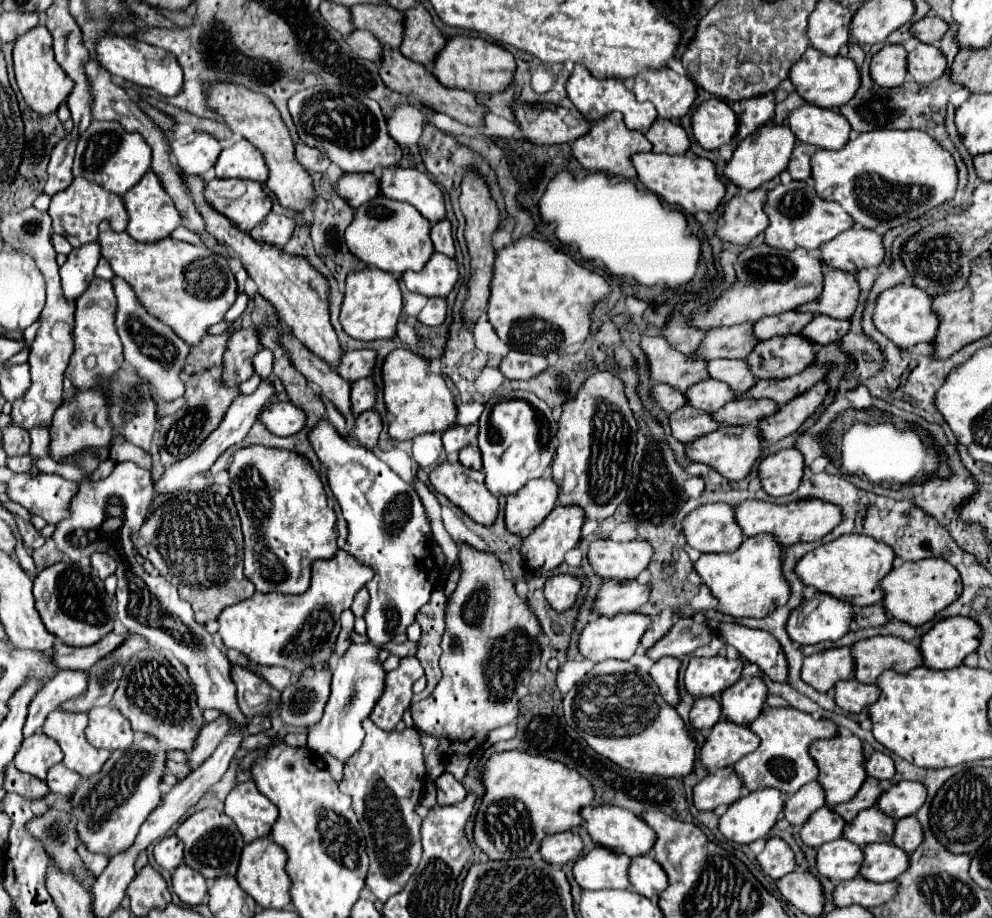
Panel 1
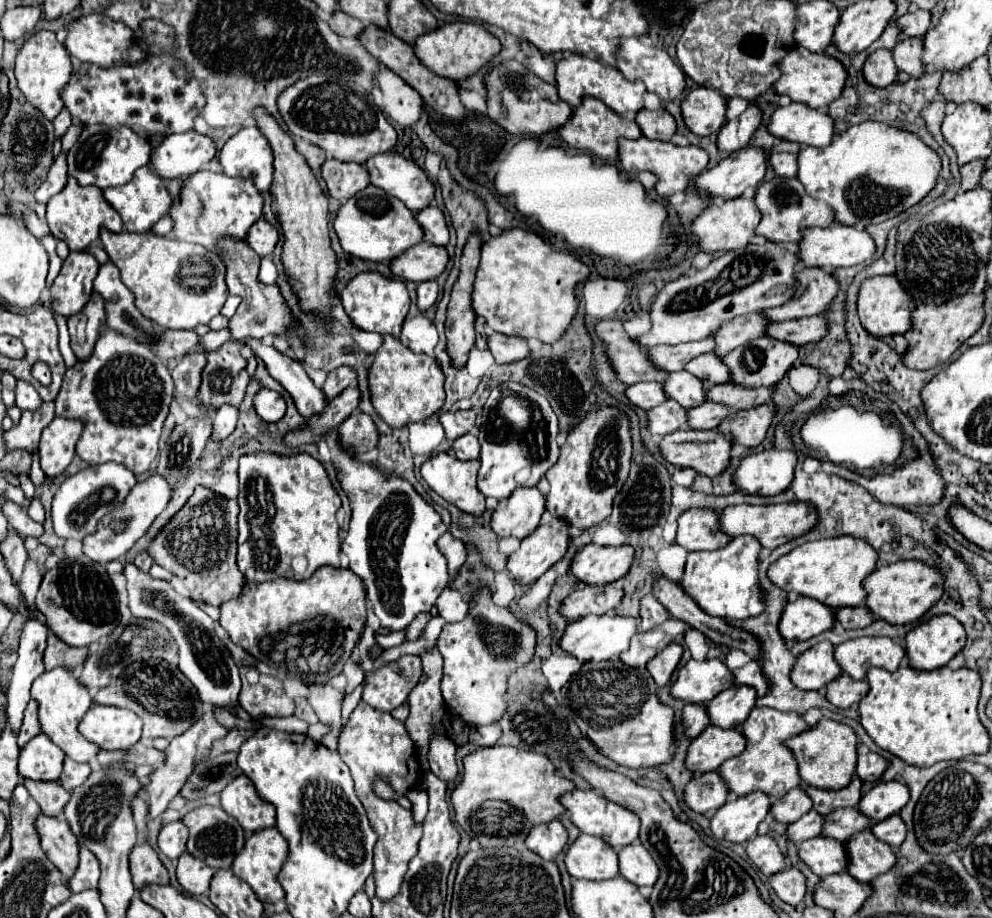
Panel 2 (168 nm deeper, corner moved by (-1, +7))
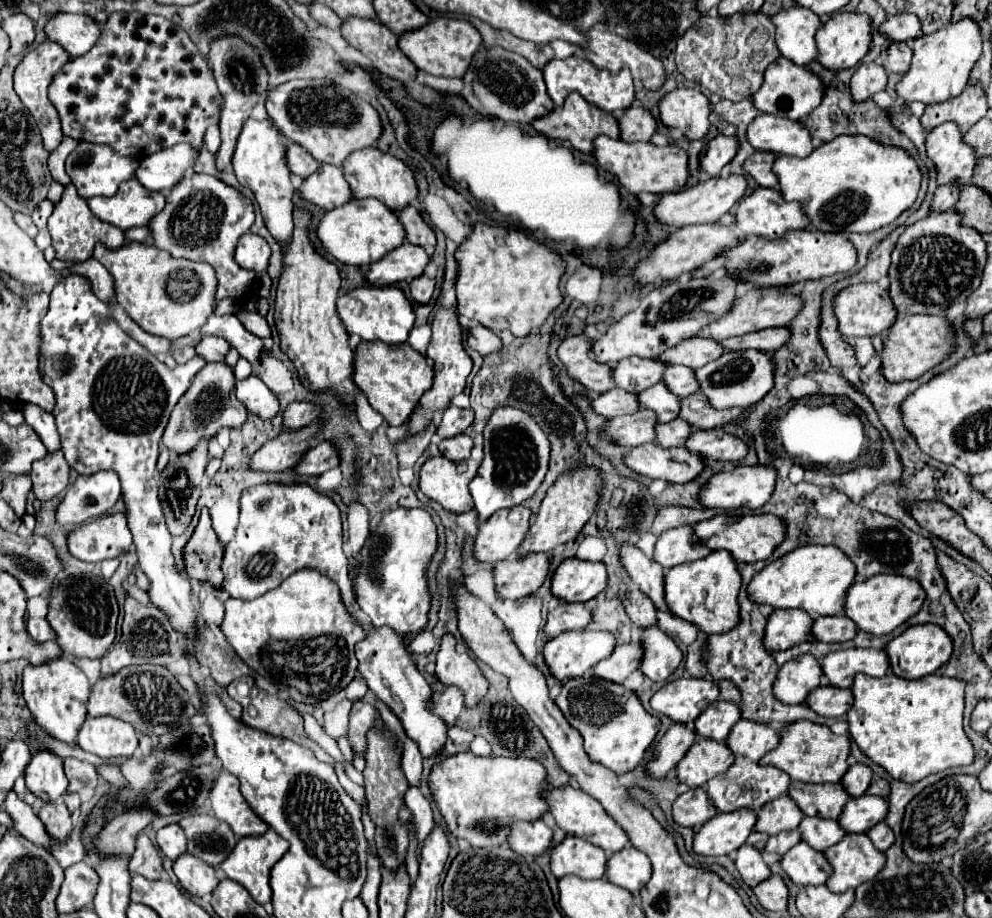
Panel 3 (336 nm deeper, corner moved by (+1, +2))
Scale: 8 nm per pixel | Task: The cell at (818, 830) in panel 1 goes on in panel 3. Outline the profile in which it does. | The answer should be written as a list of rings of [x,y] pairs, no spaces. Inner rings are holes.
[[[786,830],[786,832],[780,832],[776,836],[770,836],[768,844],[766,844],[766,850],[768,852],[776,852],[776,854],[786,854],[792,846],[796,846],[800,842],[800,830]]]

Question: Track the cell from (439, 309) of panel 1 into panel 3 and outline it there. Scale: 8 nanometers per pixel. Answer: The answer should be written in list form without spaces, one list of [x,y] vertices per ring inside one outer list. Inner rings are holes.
[[[422,274],[410,282],[410,294],[418,304],[428,304],[432,298],[432,292],[434,292],[434,280],[428,278],[426,274]]]

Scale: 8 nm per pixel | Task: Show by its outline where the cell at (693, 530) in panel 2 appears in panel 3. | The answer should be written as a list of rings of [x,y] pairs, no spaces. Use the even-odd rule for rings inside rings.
[[[680,526],[680,528],[666,530],[660,536],[660,540],[656,542],[654,560],[664,568],[672,568],[684,562],[700,560],[710,552],[712,550],[708,550],[708,546],[704,546],[700,538],[696,538],[696,532],[692,530],[692,526]]]

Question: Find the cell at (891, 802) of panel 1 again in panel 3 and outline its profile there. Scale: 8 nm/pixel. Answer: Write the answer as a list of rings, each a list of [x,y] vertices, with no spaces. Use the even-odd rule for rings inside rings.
[[[862,794],[844,806],[840,824],[846,832],[866,832],[882,822],[884,814],[888,814],[888,802],[884,802],[882,796]]]

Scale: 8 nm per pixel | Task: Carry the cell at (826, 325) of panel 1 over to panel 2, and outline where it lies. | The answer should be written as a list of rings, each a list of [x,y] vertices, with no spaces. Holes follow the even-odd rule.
[[[802,317],[798,321],[782,321],[768,323],[766,335],[778,341],[786,341],[790,345],[806,345],[810,341],[820,341],[822,333],[826,333],[826,321],[822,317]]]

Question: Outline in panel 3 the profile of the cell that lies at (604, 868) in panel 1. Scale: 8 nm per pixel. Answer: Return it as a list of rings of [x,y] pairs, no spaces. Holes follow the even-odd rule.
[[[566,836],[562,844],[552,850],[552,874],[556,878],[578,876],[582,880],[598,880],[606,874],[608,856],[600,846],[592,846],[590,842]]]

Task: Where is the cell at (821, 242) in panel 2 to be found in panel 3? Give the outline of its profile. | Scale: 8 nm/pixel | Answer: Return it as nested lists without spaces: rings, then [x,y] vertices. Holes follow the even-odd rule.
[[[790,230],[780,240],[746,236],[736,248],[724,250],[720,256],[728,258],[724,264],[728,272],[740,272],[744,282],[756,282],[760,286],[786,286],[800,280],[844,274],[852,272],[858,262],[856,248],[848,238],[822,230]]]

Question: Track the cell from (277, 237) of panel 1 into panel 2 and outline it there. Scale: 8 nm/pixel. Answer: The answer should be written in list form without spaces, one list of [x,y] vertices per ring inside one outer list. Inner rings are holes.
[[[258,219],[248,229],[246,243],[254,249],[254,253],[258,257],[266,257],[266,255],[270,255],[274,251],[276,243],[278,243],[278,229],[274,225],[270,225],[266,219]]]

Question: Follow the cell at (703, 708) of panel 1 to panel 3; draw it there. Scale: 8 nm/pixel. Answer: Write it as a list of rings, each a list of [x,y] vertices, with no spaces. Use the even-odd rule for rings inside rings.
[[[672,724],[670,730],[664,734],[664,738],[656,744],[656,756],[646,764],[646,770],[652,776],[666,776],[688,752],[688,748],[694,744],[696,732],[690,726],[676,726]]]

